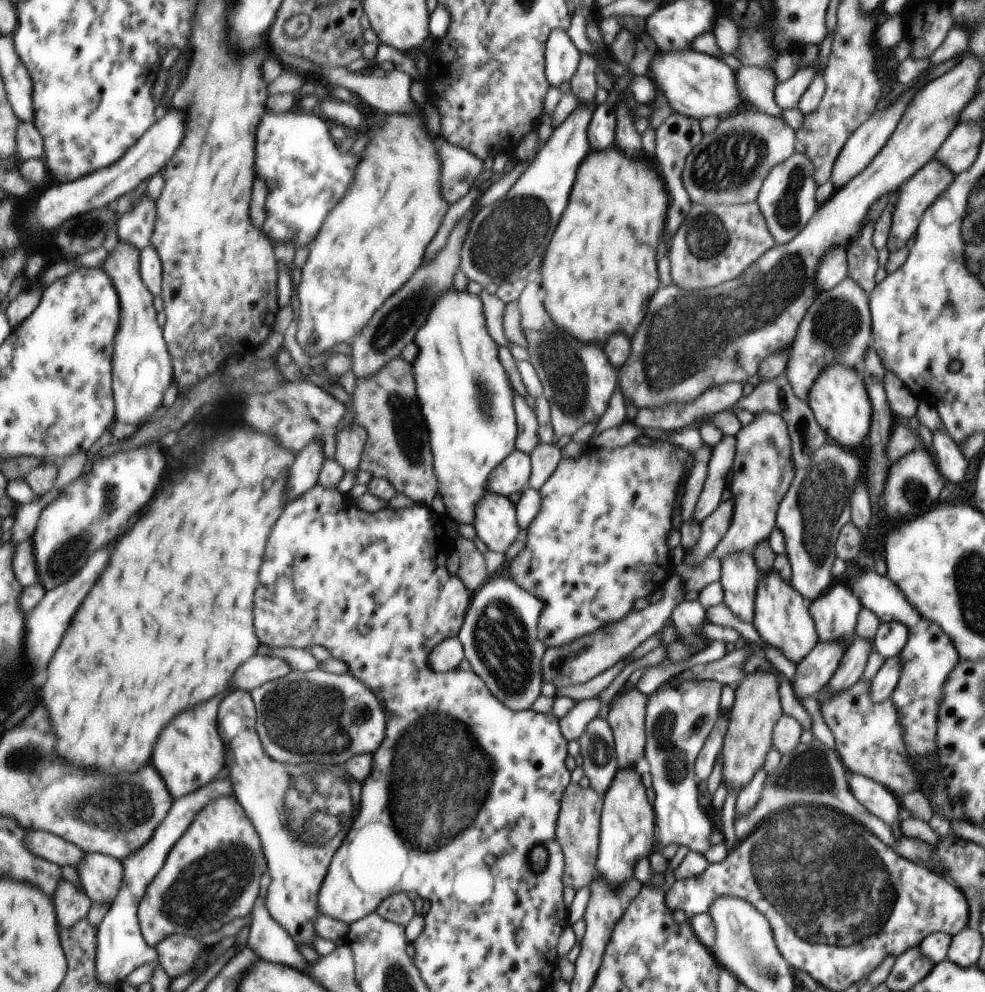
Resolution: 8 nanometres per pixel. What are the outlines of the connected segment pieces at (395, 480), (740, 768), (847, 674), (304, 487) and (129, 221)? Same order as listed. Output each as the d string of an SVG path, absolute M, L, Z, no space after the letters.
M401 358L389 360L373 376L357 378L356 388L352 394L353 403L345 423L355 422L365 430L366 439L360 454L359 470L371 477L381 477L389 481L396 494L404 494L414 504L429 506L437 492L437 480L432 470L432 456L429 450L428 432L424 428L414 386L413 367Z
M754 671L745 674L735 691L735 700L729 711L727 730L721 747L722 777L726 790L739 792L753 774L763 766L766 755L772 746L773 725L783 715L779 678L771 672Z
M856 635L851 646L845 649L837 668L833 671L827 682L829 696L835 696L837 692L845 692L849 686L853 686L862 676L867 655L872 650L872 643L859 638Z
M311 442L298 455L295 464L289 470L287 480L287 500L289 503L303 496L318 484L318 478L327 456L321 442Z
M144 193L139 204L135 204L129 212L119 219L119 240L131 244L139 250L145 250L152 245L155 224L157 222L157 203Z

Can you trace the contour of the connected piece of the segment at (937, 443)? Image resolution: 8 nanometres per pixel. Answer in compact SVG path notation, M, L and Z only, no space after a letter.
M943 430L932 432L931 440L939 472L943 474L943 478L947 478L948 482L949 480L959 482L967 470L967 461L957 450L957 444Z

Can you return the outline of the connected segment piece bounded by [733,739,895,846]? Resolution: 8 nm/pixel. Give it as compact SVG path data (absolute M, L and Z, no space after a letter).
M817 739L811 740L807 744L798 743L790 754L783 754L782 760L775 766L775 770L767 772L765 782L763 782L763 790L761 796L757 800L757 804L753 806L751 812L747 812L745 816L735 818L733 816L733 830L736 843L749 835L762 820L767 816L778 812L785 806L793 804L809 804L815 802L815 805L831 806L835 810L843 811L843 814L851 815L851 818L859 818L859 822L863 822L863 826L867 826L867 830L873 834L879 834L879 838L883 838L883 842L887 842L889 846L895 846L893 834L889 832L889 828L875 818L873 814L869 814L862 804L859 804L851 796L849 788L847 788L846 768L840 761L836 751L829 750L824 744Z

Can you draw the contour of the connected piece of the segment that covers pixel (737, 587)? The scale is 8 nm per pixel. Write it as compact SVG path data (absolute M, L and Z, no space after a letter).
M748 553L731 554L719 560L719 584L723 591L722 603L729 607L741 622L753 620L753 598L759 574L755 562Z

